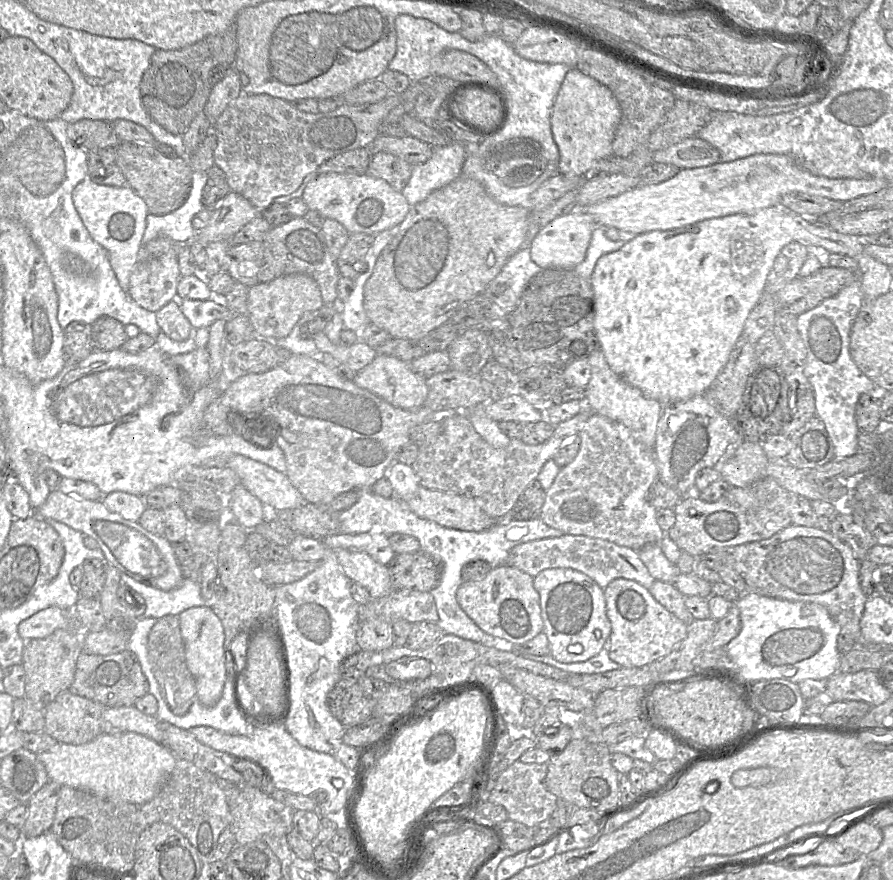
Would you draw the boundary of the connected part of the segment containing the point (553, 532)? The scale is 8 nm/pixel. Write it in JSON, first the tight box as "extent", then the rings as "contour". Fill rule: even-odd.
{"extent":[338,490,564,651],"contour":[[[371,490],[365,491],[350,508],[341,511],[338,514],[338,520],[342,534],[379,533],[389,537],[394,533],[402,533],[415,537],[420,543],[420,550],[436,560],[441,567],[440,581],[430,593],[436,604],[438,612],[437,624],[442,632],[480,643],[487,647],[510,651],[516,651],[516,647],[520,645],[507,645],[502,643],[500,639],[486,634],[458,604],[456,593],[464,582],[462,569],[466,563],[473,560],[481,560],[489,563],[491,566],[499,566],[505,564],[510,550],[519,544],[564,535],[562,531],[546,525],[540,518],[514,520],[510,515],[508,519],[499,520],[494,526],[481,532],[447,528],[434,521],[417,516],[398,498],[384,498]]]}

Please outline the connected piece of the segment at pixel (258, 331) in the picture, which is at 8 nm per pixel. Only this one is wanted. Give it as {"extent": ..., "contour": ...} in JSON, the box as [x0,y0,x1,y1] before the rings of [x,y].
{"extent":[247,273,323,341],"contour":[[[297,273],[250,286],[247,314],[254,328],[254,336],[276,341],[288,336],[305,313],[316,311],[323,305],[317,282],[308,275]]]}

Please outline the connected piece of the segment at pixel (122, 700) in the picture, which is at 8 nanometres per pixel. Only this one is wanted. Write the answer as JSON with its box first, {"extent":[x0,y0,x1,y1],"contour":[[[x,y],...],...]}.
{"extent":[68,649,149,707],"contour":[[[127,649],[110,655],[95,655],[82,651],[76,662],[74,680],[68,691],[98,702],[105,707],[134,706],[135,702],[149,693],[149,683],[142,672],[137,656]]]}

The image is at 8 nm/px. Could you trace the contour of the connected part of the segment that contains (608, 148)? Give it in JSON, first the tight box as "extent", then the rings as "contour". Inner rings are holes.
{"extent":[551,68,621,179],"contour":[[[572,68],[563,80],[551,115],[552,134],[560,155],[558,173],[587,179],[598,160],[613,155],[612,142],[621,118],[621,107],[612,91]]]}

